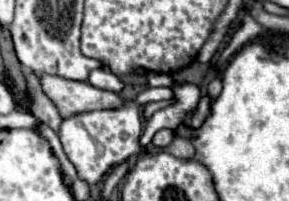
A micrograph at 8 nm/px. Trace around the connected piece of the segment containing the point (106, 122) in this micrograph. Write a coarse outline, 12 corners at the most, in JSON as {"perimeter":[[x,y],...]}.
{"perimeter":[[148,87],[118,109],[60,125],[78,179],[96,185],[138,151],[140,104],[168,100]]}

